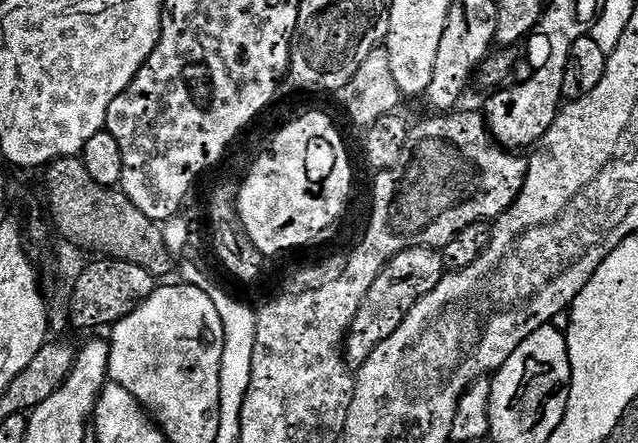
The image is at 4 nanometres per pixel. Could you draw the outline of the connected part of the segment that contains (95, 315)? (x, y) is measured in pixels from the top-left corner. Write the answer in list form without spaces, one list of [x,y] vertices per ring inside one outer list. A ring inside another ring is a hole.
[[[112,259],[93,260],[86,264],[84,271],[79,275],[71,300],[72,320],[77,320],[85,329],[93,329],[96,325],[116,325],[128,313],[143,304],[153,294],[153,290],[158,288],[158,278],[135,263]]]

